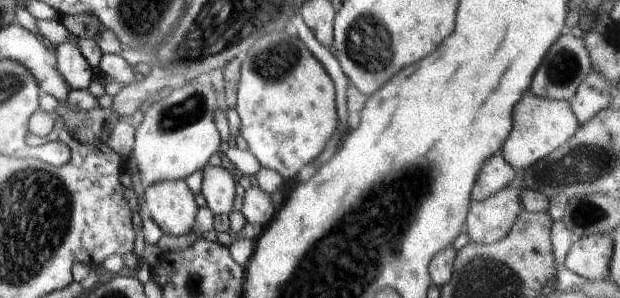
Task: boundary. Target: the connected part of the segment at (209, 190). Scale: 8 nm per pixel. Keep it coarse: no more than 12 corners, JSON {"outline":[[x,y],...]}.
{"outline":[[206,164],[201,193],[213,214],[229,215],[236,182],[223,166]]}

